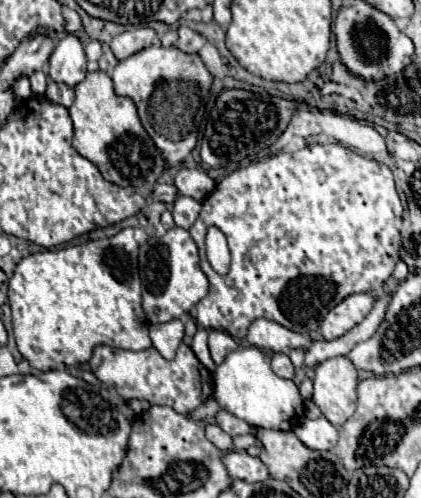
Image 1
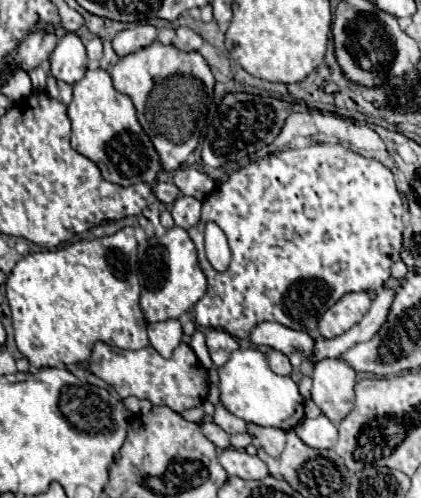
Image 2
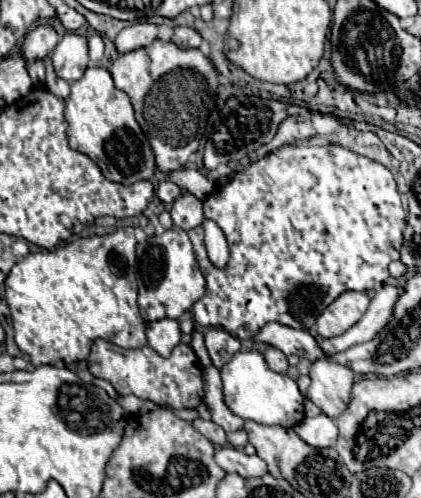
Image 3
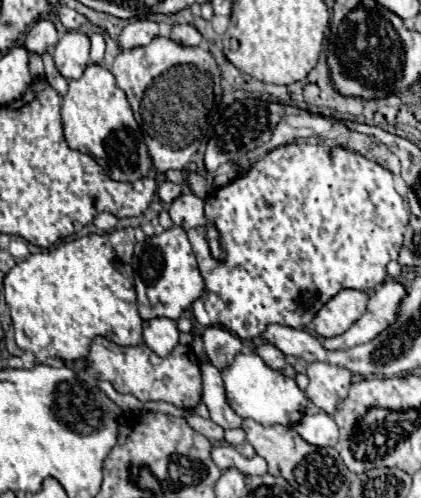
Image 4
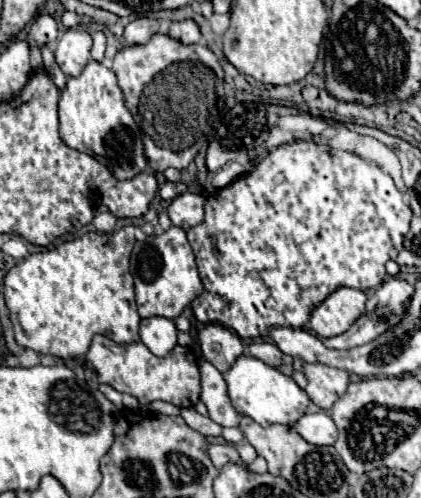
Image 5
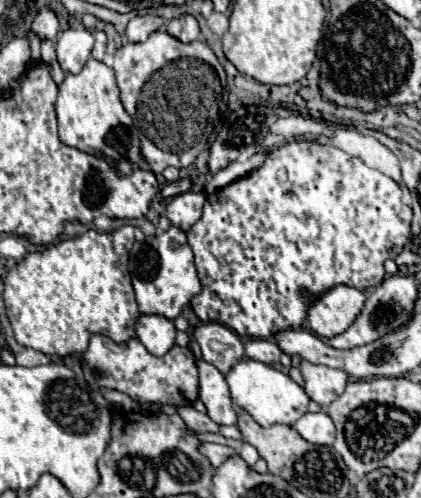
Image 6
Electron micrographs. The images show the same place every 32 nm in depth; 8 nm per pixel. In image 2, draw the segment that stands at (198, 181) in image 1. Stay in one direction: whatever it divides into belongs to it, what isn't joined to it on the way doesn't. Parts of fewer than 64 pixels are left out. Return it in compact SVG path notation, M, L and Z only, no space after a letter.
M182 166L174 172L174 184L180 188L182 194L196 200L204 200L216 188L216 182L208 174L188 166Z

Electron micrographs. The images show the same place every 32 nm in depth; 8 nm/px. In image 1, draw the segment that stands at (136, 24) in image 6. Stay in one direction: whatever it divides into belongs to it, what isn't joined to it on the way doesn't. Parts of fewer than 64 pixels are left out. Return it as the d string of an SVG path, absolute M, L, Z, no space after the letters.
M132 28L128 32L118 34L112 42L110 48L118 60L126 60L128 56L152 46L156 42L156 32L150 28Z

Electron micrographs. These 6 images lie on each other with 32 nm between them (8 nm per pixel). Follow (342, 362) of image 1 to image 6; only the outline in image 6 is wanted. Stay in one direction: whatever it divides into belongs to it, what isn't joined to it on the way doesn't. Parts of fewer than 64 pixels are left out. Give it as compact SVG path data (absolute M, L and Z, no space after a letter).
M302 362L300 372L306 380L306 394L320 406L332 404L332 400L336 400L336 396L340 396L348 384L348 374L344 370L328 368L322 364Z

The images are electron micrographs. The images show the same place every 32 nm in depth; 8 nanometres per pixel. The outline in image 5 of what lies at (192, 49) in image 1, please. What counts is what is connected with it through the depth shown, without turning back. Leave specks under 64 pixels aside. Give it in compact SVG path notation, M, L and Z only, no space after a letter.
M184 20L184 22L172 22L170 24L170 34L174 40L182 42L182 44L196 44L202 40L200 30L196 26L196 22L192 20Z

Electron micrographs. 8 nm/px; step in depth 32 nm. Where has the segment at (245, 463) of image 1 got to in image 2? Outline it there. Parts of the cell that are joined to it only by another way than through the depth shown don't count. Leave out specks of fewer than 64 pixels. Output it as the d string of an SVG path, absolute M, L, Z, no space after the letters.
M226 448L218 454L218 460L228 476L240 476L242 480L262 480L268 476L268 466L258 456L250 456L244 450L238 452L234 448Z

